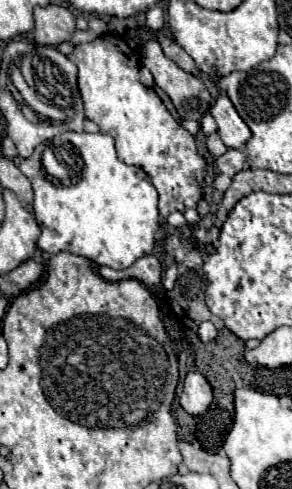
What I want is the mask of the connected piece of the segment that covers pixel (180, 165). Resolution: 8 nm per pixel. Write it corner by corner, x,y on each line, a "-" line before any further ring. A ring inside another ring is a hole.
102,35
74,47
68,59
78,67
78,89
84,101
86,119
100,127
100,133
114,137
120,161
148,173
160,195
160,215
196,207
202,197
202,175
206,161
196,149
194,137
168,113
154,89
140,83
140,59
118,35

